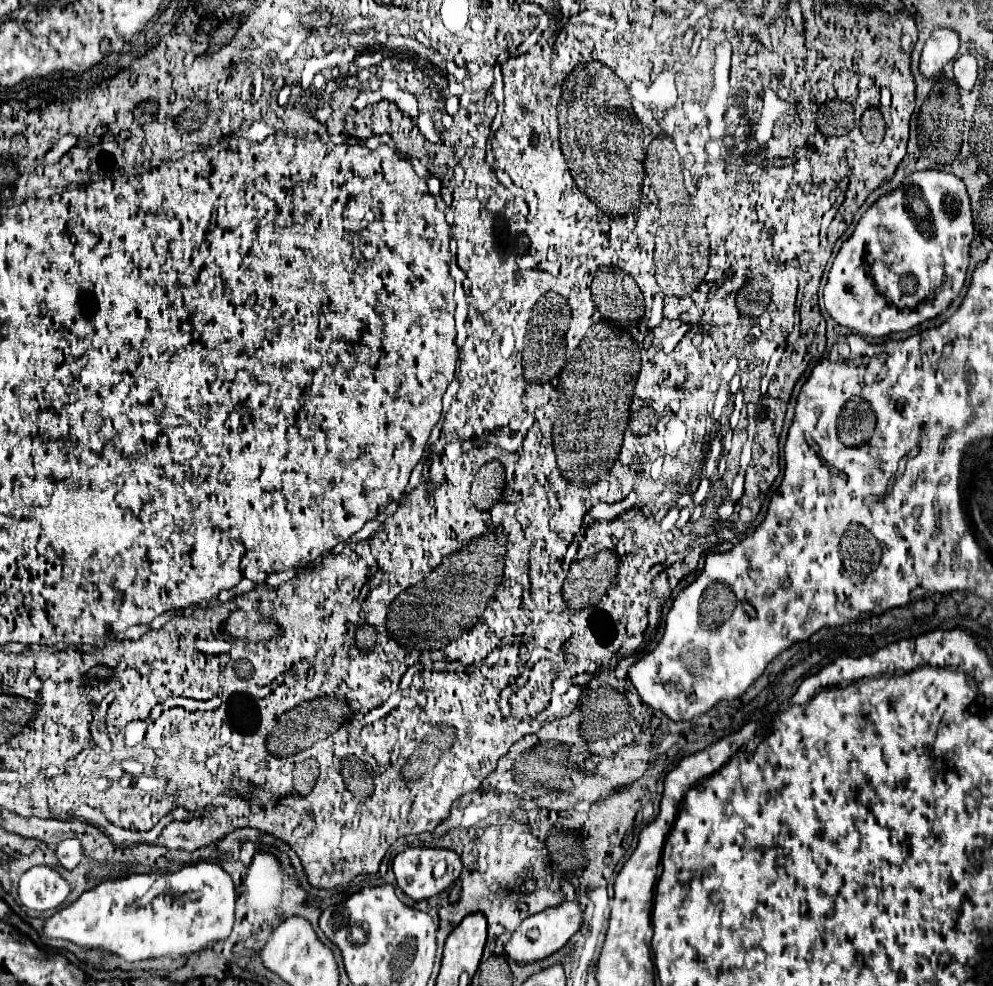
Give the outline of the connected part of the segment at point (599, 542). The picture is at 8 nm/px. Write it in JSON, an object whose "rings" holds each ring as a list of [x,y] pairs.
{"rings":[[[593,521],[586,530],[584,541],[580,544],[579,550],[582,552],[582,559],[589,555],[583,555],[587,549],[601,550],[609,549],[609,521]]]}

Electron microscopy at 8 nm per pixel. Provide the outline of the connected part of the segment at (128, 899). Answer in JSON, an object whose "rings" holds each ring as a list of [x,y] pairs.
{"rings":[[[217,863],[187,865],[177,873],[139,873],[111,879],[43,921],[47,937],[65,939],[83,951],[119,955],[125,961],[191,955],[223,941],[233,927],[235,887]]]}

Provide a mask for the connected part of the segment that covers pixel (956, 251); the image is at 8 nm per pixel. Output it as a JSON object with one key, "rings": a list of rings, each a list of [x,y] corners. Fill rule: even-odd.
{"rings":[[[935,169],[915,171],[905,181],[909,183],[901,185],[889,195],[883,195],[861,217],[851,239],[847,239],[837,253],[823,291],[825,307],[831,317],[839,325],[849,327],[861,335],[883,337],[921,325],[923,321],[943,313],[965,285],[969,249],[975,233],[965,183],[953,173]],[[917,207],[931,207],[931,217],[923,221],[923,217],[917,215]]]}

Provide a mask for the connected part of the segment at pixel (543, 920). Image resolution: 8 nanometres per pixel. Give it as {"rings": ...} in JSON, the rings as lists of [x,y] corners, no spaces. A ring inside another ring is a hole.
{"rings":[[[565,901],[559,907],[545,909],[541,913],[529,915],[527,919],[521,921],[521,925],[511,933],[509,941],[503,945],[505,955],[511,961],[517,961],[521,965],[549,957],[551,953],[555,953],[557,949],[561,949],[569,941],[569,937],[573,933],[577,933],[581,929],[581,915],[583,915],[583,911],[581,911],[581,907],[579,907],[577,901],[573,901],[573,903],[571,901]]]}

